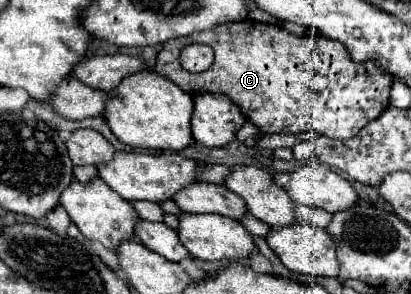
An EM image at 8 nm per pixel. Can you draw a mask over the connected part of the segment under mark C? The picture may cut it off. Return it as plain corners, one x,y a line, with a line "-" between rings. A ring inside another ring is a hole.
254,20
228,22
222,26
214,26
212,30
202,30
172,40
158,52
154,70
170,78
176,86
180,86
188,94
202,94
202,92
226,94
240,108
244,118
252,122
256,128
260,128
264,134
318,132
338,140
356,136
368,122
378,118
390,104
390,88
392,88
392,76
386,74
384,68
376,66
374,60
354,62
346,46
342,46
336,40
326,38
317,32
296,36
288,34
280,26
262,24
-
192,42
206,44
214,50
212,66
198,74
184,70
180,64
180,50

